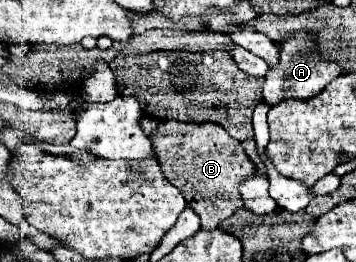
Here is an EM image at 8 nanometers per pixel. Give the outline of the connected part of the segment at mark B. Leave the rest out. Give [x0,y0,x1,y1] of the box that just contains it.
[153,120,256,230]

